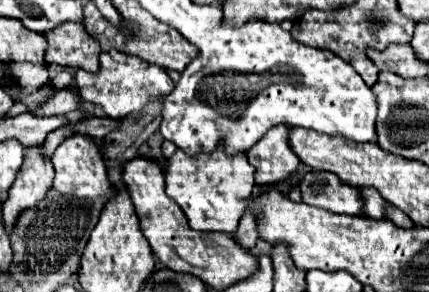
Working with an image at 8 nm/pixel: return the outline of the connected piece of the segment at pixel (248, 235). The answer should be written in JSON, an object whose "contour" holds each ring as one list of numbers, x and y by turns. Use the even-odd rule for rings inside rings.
{"contour":[[252,208,246,210,246,214,242,216,240,224,238,224,238,232,234,234,234,238,246,246,246,248,254,248,260,234,256,234,256,214,252,214]]}

